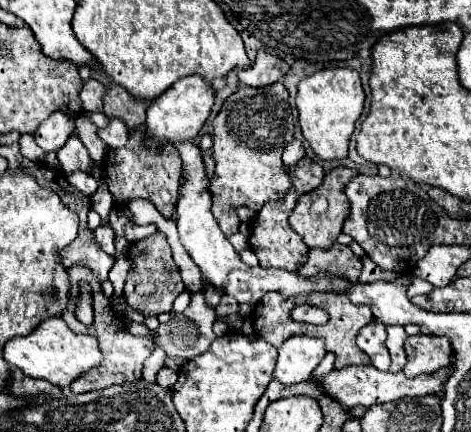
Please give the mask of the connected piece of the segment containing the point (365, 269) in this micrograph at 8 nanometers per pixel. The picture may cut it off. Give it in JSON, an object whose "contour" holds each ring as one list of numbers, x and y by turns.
{"contour":[[362,256,362,272,360,272,360,282,374,282,374,280,392,280,400,274,394,274,394,272,384,272,380,270,372,260,368,260,368,256]]}

